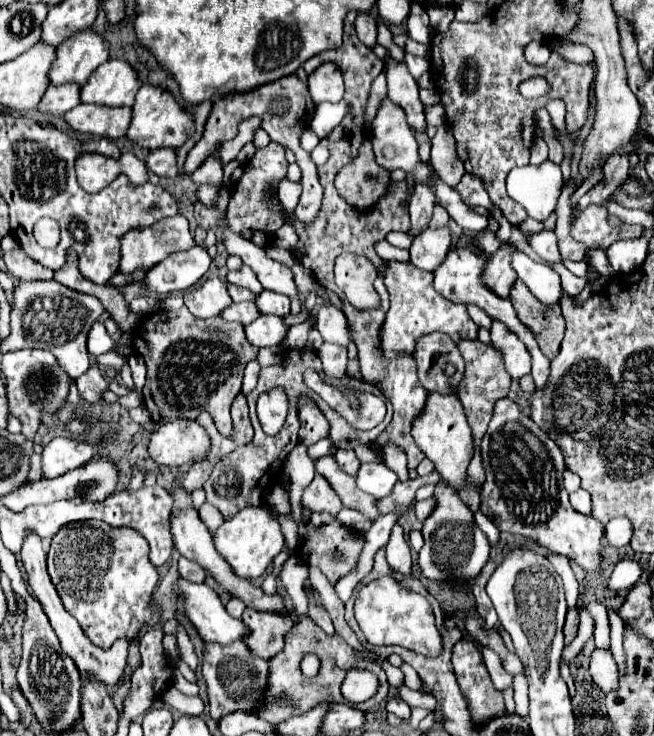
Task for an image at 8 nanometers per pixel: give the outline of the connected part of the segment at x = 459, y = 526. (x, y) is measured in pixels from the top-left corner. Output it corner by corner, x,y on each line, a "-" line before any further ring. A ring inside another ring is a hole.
440,478
434,488
434,500
436,506
422,526
424,546
418,552
420,570
428,580
434,582
470,584
490,558
490,542
486,534
476,526
474,512
460,500
458,490
454,490
444,478

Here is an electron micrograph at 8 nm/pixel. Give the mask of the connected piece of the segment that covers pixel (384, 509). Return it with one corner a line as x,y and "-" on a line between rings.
432,472
432,474
416,478
416,480
398,482
392,490
392,496
386,496
384,500
378,500
378,512
382,516
396,514
398,518
402,518
406,514
406,510
410,508
410,504
414,502
416,488
420,488
422,484
436,484
436,480
438,480
438,472

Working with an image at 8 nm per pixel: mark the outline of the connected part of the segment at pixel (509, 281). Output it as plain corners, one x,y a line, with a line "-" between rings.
506,242
506,246
502,246
502,250
498,250
498,254
494,254
482,272
482,284
492,290
498,298
508,298
510,286
514,284
514,280
518,278
510,266
510,250
516,250
510,242

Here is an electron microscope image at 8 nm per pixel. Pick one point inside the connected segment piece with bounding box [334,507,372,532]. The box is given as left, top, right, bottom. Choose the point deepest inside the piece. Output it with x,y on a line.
353,519

